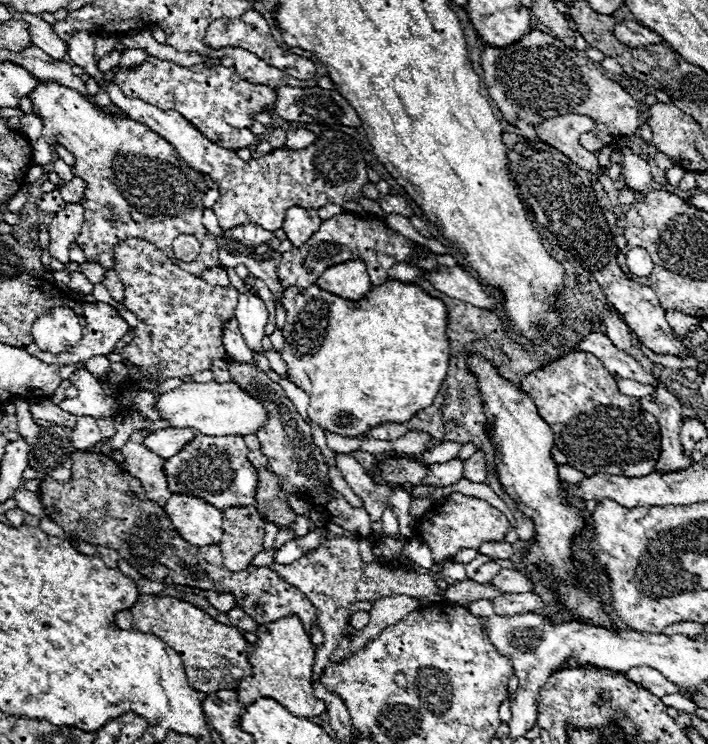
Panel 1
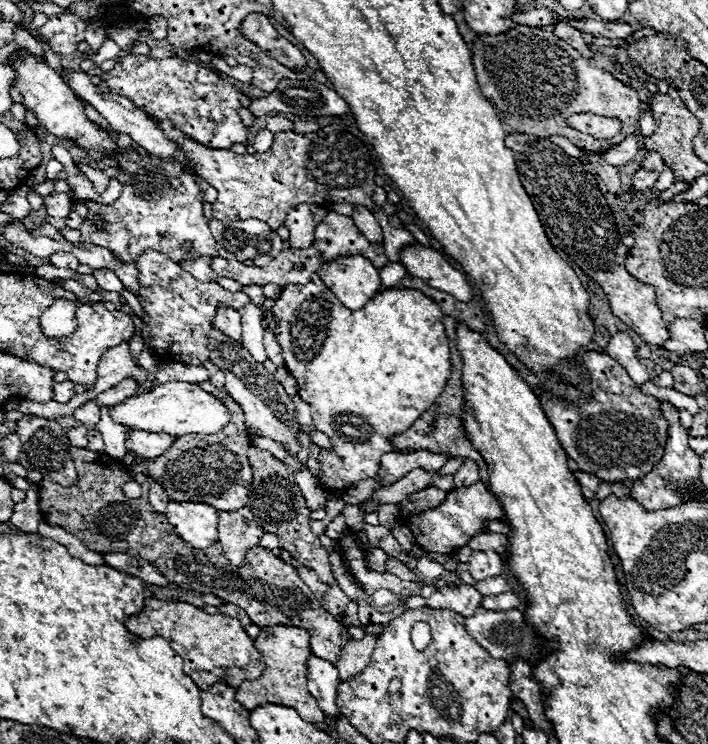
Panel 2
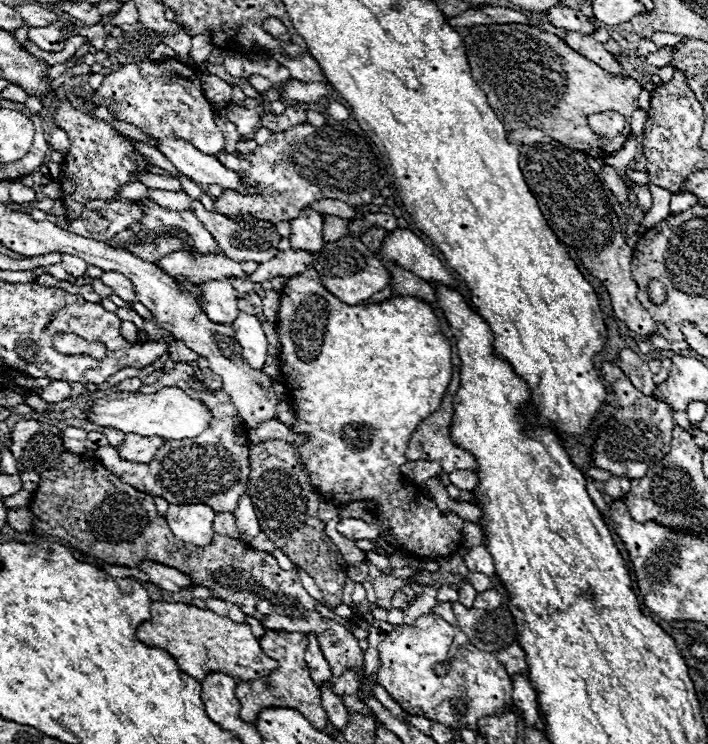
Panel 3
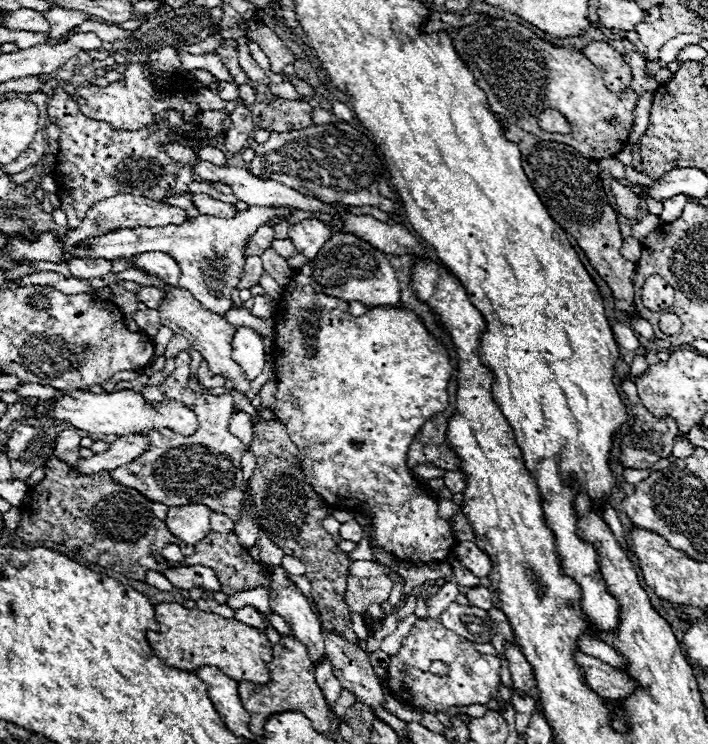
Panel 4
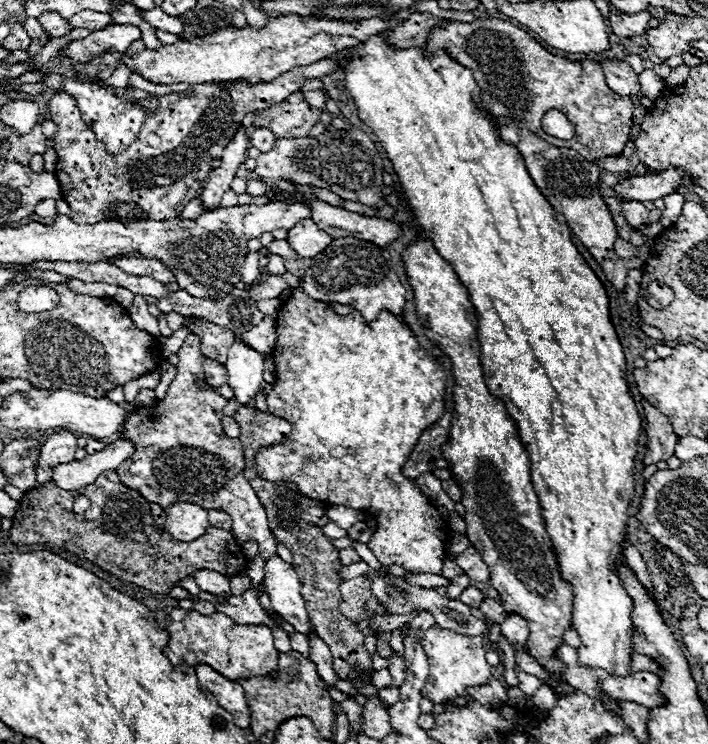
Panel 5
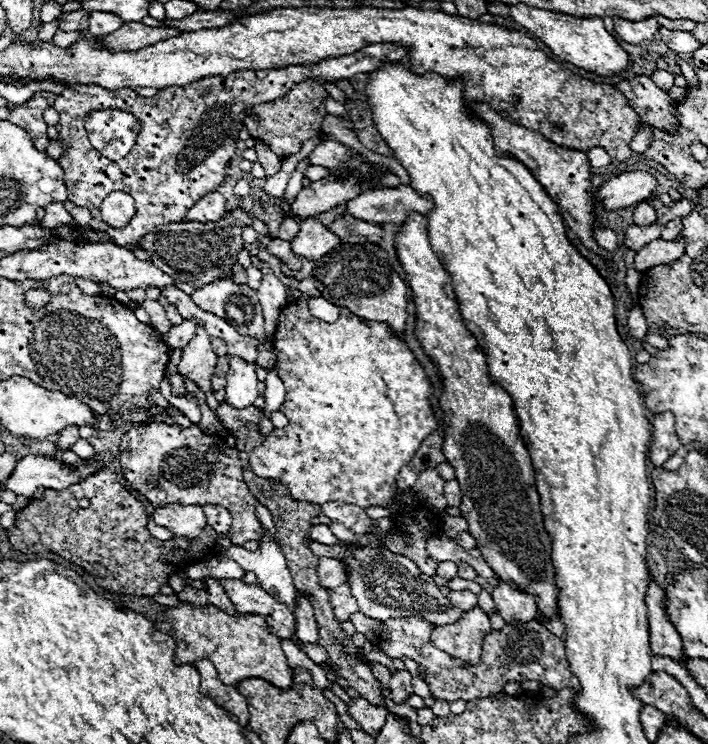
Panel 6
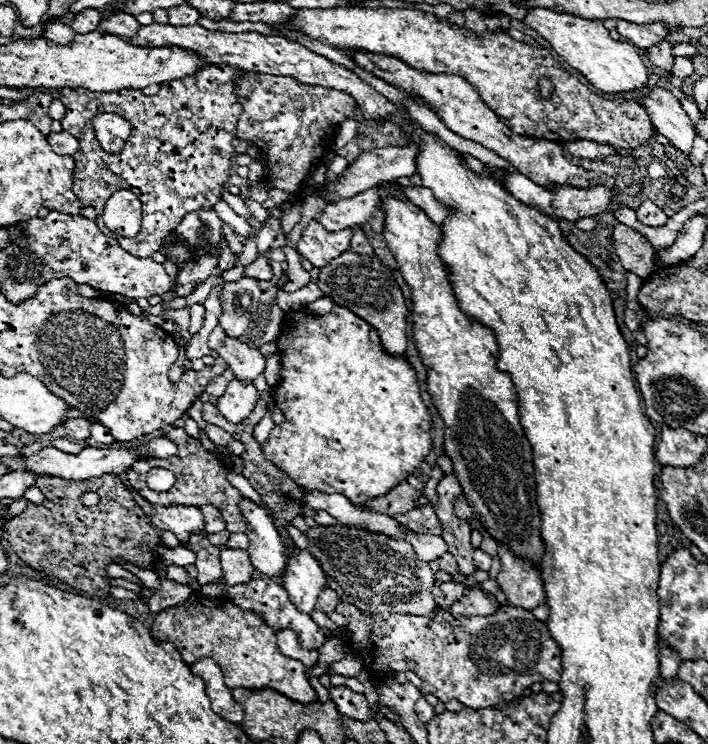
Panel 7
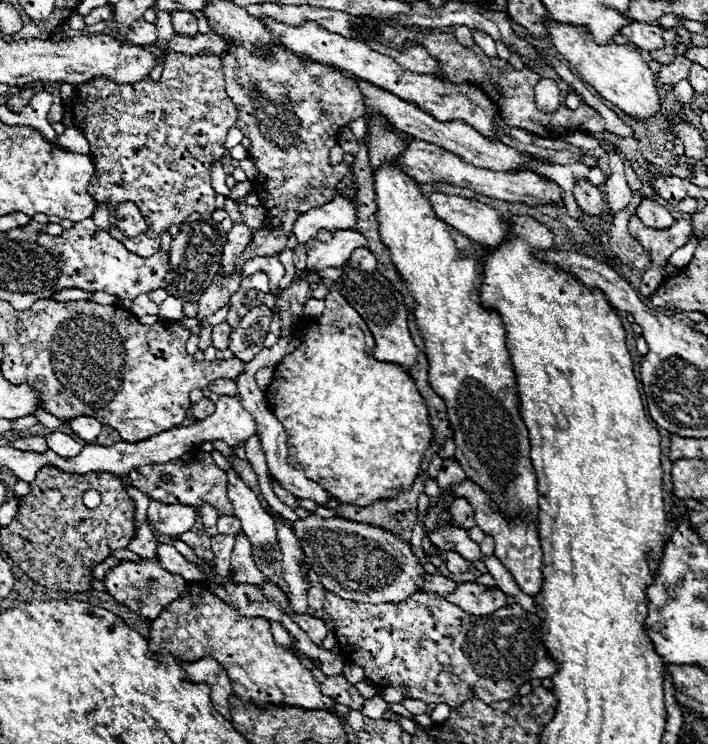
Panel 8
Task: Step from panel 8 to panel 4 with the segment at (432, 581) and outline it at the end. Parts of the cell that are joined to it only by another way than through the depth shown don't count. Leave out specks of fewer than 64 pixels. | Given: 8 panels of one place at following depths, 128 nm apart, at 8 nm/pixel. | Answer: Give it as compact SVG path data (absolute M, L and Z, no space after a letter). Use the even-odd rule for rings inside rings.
M484 586L470 588L466 592L466 596L468 596L470 604L476 606L476 608L480 608L480 610L490 610L492 608L492 592L488 588L484 588Z

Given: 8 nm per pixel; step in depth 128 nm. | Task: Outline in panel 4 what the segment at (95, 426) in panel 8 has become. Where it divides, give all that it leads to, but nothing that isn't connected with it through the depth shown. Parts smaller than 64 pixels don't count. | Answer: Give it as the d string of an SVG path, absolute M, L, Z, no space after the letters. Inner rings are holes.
M62 430L54 440L54 456L74 466L80 460L78 452L80 452L80 436L72 430Z

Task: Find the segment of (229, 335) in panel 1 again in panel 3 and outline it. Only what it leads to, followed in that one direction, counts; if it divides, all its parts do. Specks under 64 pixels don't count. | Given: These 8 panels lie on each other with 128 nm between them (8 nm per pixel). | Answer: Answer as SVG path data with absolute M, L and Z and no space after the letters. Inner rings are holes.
M232 278L224 280L208 280L196 284L202 290L200 306L206 316L216 324L232 324L238 316L236 306L236 290L232 290Z

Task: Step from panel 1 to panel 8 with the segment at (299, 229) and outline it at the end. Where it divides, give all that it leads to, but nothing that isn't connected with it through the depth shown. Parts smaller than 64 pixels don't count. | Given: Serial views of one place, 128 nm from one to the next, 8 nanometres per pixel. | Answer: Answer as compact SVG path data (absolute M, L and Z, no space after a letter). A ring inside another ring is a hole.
M320 230L306 244L306 250L308 250L308 268L312 268L312 270L324 270L324 268L330 268L330 266L338 268L338 266L346 264L346 260L350 258L350 254L356 248L368 248L368 240L360 232L356 232L356 230L336 230L336 232Z

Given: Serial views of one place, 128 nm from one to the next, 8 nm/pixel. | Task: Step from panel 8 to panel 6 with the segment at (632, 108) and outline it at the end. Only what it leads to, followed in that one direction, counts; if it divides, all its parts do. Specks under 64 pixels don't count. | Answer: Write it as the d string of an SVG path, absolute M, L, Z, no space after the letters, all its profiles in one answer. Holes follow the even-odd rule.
M516 6L510 8L510 16L524 26L526 30L530 30L532 34L536 34L556 56L560 56L562 60L584 68L596 76L616 76L624 70L628 70L632 66L632 58L626 50L620 48L620 44L616 42L616 38L604 28L602 18L574 18L562 12L550 12L550 10L542 10L542 8L530 8L530 6Z

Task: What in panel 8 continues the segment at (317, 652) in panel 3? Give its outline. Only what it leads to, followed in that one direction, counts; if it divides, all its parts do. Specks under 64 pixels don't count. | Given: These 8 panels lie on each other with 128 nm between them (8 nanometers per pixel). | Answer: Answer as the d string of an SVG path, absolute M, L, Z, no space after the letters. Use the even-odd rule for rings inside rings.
M234 468L228 470L228 500L234 506L236 518L242 522L242 532L256 548L268 550L278 544L274 520L268 516L256 494L244 484Z

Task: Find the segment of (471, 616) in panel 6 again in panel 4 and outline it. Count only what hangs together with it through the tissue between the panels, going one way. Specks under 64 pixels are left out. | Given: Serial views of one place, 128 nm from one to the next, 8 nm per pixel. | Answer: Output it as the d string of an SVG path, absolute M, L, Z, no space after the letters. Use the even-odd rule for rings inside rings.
M438 618L416 620L412 632L404 640L400 652L390 658L388 666L388 688L402 702L416 708L432 708L434 712L446 712L452 706L486 704L490 698L498 696L498 676L500 660L496 656L482 654L474 650L472 642L444 628ZM434 660L448 664L446 676L436 676L430 672Z

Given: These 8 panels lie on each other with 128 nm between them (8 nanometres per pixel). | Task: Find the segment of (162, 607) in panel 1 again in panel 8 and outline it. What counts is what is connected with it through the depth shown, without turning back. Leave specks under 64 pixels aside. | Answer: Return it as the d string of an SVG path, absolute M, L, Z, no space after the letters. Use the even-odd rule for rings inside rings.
M188 582L184 596L168 604L168 608L164 608L164 612L150 625L148 644L150 644L150 650L160 654L172 654L182 662L194 662L194 660L200 660L202 656L214 656L222 664L222 668L228 672L234 694L242 698L244 704L256 704L256 706L276 704L276 706L294 706L304 710L328 710L336 714L334 710L336 700L324 696L320 692L320 682L314 680L310 670L288 648L276 644L276 640L270 634L268 620L240 616L232 606L224 604L222 600L216 600L216 596L212 596L202 582Z

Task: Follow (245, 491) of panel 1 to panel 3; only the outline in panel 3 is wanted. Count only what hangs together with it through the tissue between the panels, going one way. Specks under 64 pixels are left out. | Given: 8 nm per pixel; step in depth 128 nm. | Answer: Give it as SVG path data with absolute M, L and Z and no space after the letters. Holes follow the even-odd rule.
M178 362L170 372L162 372L154 384L140 386L140 392L154 394L162 388L176 386L176 388L182 388L190 398L200 400L212 412L212 422L200 436L196 436L196 440L164 440L150 464L132 464L128 460L120 460L116 450L110 444L100 446L96 450L96 458L104 464L104 468L108 468L114 476L118 476L120 482L130 484L150 496L160 496L170 504L198 502L198 504L210 506L214 512L234 512L238 498L244 492L246 478L250 474L248 432L244 428L244 422L238 410L234 408L232 398L224 390L218 389L211 392L202 375L197 376L197 379L208 388L206 393L192 392L188 388L186 380L195 376L195 373L196 370L190 366L190 362ZM188 444L198 444L198 446L188 446Z

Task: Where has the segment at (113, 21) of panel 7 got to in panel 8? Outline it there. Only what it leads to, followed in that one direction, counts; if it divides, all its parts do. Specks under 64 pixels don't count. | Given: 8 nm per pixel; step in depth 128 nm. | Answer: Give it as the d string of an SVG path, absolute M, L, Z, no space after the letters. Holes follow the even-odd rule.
M144 18L140 20L140 22L136 22L134 24L134 28L132 28L132 32L128 34L128 38L130 38L130 42L132 44L136 44L136 46L142 46L142 48L148 48L148 46L152 46L154 42L156 42L156 24L150 24L150 22L146 22Z

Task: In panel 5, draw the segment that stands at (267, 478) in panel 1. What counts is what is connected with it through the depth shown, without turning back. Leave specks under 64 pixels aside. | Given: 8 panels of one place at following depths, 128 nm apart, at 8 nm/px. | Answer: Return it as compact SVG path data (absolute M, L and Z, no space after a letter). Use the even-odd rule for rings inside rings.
M242 406L232 414L232 418L240 424L240 430L242 430L240 444L250 444L250 446L244 446L250 458L256 452L256 448L264 444L280 444L280 440L286 440L290 432L290 424L286 420L276 418L272 414L264 414L256 408ZM246 462L244 476L252 484L256 496L260 496L260 504L264 504L264 508L268 512L268 524L270 524L270 530L272 530L274 538L292 552L292 558L294 558L292 568L300 576L302 596L304 596L308 616L312 620L312 626L314 626L316 634L330 648L332 666L334 666L336 676L340 680L352 680L350 674L354 672L354 668L358 668L360 676L366 674L366 672L370 672L370 676L372 676L374 674L372 658L370 658L368 650L364 648L362 632L356 630L356 624L344 620L344 616L340 616L340 610L338 610L338 600L340 600L338 570L340 570L342 564L338 560L338 550L330 544L330 540L316 526L316 520L320 516L324 516L324 502L302 496L300 492L296 492L296 488L292 484L286 484L286 494L280 494L276 490L274 482L254 478L256 472L254 472L252 462Z

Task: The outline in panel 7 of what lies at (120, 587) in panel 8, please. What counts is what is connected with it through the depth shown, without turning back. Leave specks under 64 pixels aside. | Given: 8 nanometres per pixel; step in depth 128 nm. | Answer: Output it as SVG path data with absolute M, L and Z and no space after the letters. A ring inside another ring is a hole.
M166 578L166 580L162 580L160 588L156 588L156 590L150 588L150 592L152 592L150 598L140 598L140 600L148 606L148 610L152 614L158 614L158 612L162 612L162 610L166 610L170 606L182 604L192 594L192 588Z

